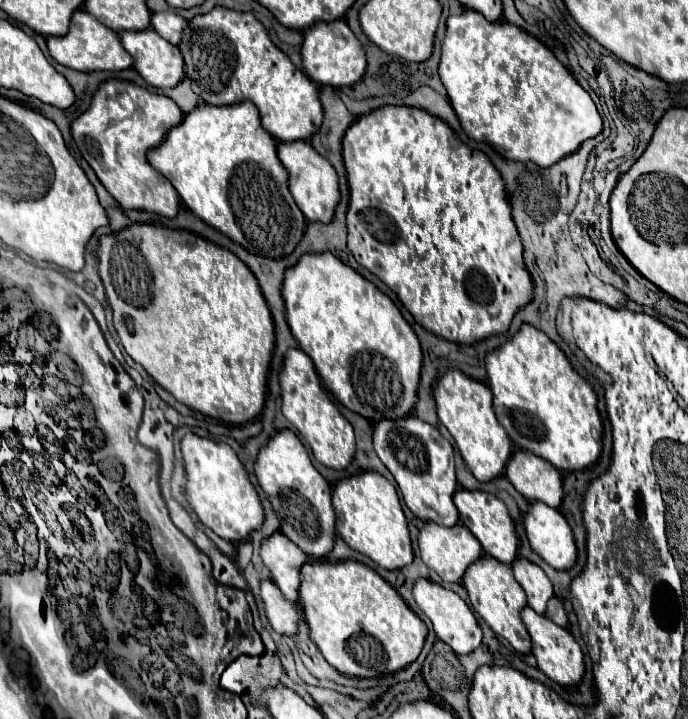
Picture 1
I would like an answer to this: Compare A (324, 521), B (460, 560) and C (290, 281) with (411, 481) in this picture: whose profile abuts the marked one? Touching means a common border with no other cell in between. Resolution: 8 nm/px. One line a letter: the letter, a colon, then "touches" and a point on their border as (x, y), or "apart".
A: apart
B: touches (440, 524)
C: touches (393, 420)

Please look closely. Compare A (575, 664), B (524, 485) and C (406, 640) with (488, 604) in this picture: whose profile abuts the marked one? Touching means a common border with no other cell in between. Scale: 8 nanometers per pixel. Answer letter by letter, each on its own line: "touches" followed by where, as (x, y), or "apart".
A: touches (526, 628)
B: apart
C: apart

